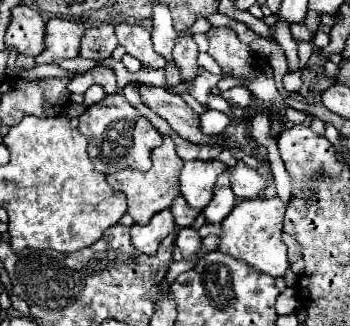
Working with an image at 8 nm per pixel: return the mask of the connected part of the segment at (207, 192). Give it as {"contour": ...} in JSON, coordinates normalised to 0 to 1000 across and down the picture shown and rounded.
{"contour":[[[534,494],[517,518],[517,598],[534,610],[534,623],[580,647],[586,629],[609,604],[609,574],[620,555],[620,537],[649,518],[643,500],[631,494]]]}

